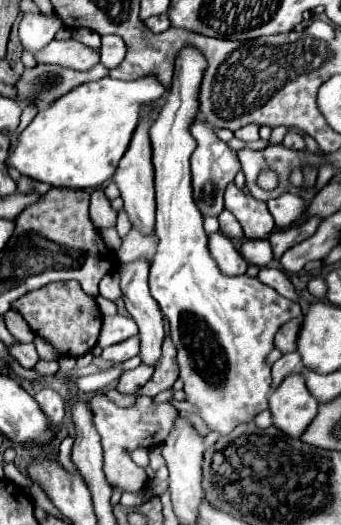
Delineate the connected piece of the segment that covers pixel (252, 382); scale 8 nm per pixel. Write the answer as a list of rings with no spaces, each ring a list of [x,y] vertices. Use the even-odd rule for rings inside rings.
[[[185,46],[175,58],[173,84],[165,96],[165,104],[159,112],[159,118],[153,122],[149,136],[153,148],[153,166],[155,166],[155,192],[157,192],[157,254],[151,260],[149,288],[153,298],[159,302],[161,312],[169,320],[171,340],[177,348],[179,378],[185,382],[183,392],[185,400],[197,406],[201,420],[209,432],[221,436],[229,434],[235,426],[251,422],[259,412],[267,410],[267,394],[271,390],[271,364],[267,364],[269,352],[275,348],[273,336],[281,324],[291,318],[301,316],[299,304],[287,302],[271,286],[259,282],[259,278],[243,276],[225,276],[219,272],[209,248],[207,234],[203,230],[203,216],[199,214],[193,194],[191,194],[191,172],[189,156],[197,148],[195,138],[189,128],[195,122],[199,110],[199,88],[203,74],[207,70],[207,58],[195,46]]]

